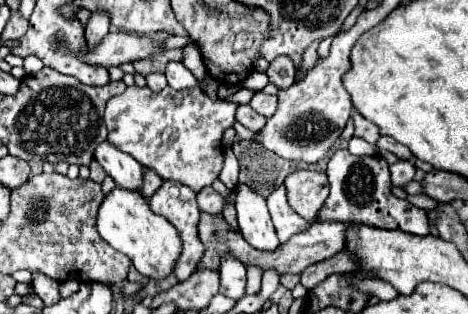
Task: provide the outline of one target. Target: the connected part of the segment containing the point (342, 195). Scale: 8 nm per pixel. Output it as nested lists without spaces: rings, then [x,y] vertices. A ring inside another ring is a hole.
[[[334,149],[328,161],[326,175],[330,193],[326,197],[326,205],[318,211],[316,221],[342,221],[342,223],[364,221],[380,229],[398,229],[412,235],[428,235],[426,211],[392,193],[388,163],[382,155],[356,157],[350,155],[346,149]]]

